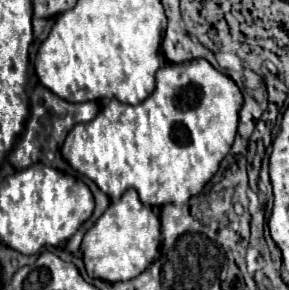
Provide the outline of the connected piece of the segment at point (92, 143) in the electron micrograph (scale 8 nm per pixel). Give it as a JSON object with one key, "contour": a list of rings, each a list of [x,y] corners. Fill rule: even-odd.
{"contour":[[[198,60],[198,80],[188,78],[190,64],[166,64],[156,72],[156,90],[138,106],[122,104],[112,98],[88,124],[76,124],[62,144],[62,158],[76,170],[84,174],[112,200],[134,188],[140,194],[140,202],[146,206],[162,204],[184,204],[188,198],[200,194],[204,184],[216,174],[222,158],[228,154],[236,130],[238,130],[238,112],[244,104],[240,88],[234,80],[220,70],[216,70],[208,60]]]}

